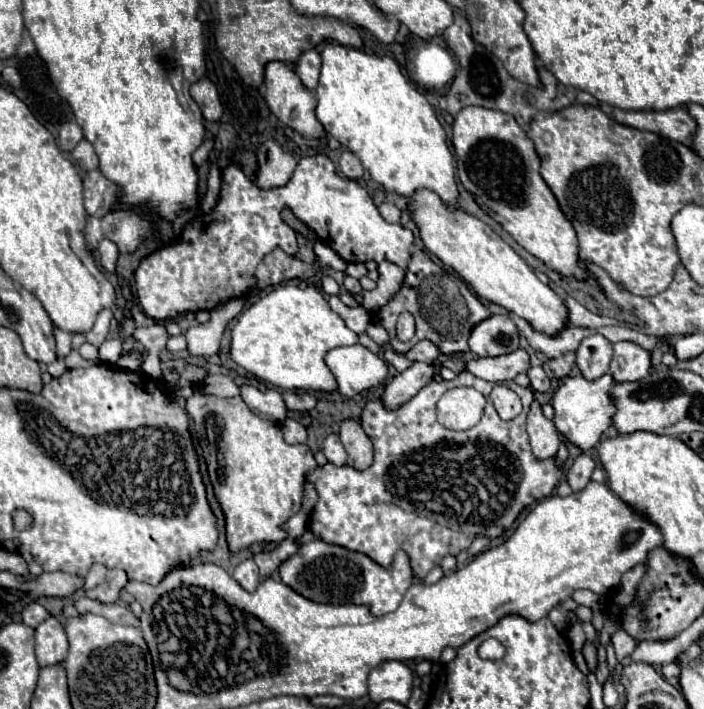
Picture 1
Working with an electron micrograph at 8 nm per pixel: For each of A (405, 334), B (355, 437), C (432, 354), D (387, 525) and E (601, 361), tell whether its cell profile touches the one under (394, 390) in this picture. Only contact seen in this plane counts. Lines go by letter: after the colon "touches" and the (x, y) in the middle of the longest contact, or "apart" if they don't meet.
A: apart
B: apart
C: touches (426, 362)
D: touches (407, 401)
E: apart

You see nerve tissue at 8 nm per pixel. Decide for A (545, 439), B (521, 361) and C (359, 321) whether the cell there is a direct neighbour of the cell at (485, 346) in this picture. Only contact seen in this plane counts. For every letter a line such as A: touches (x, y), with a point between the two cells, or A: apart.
A: apart
B: touches (497, 355)
C: apart

